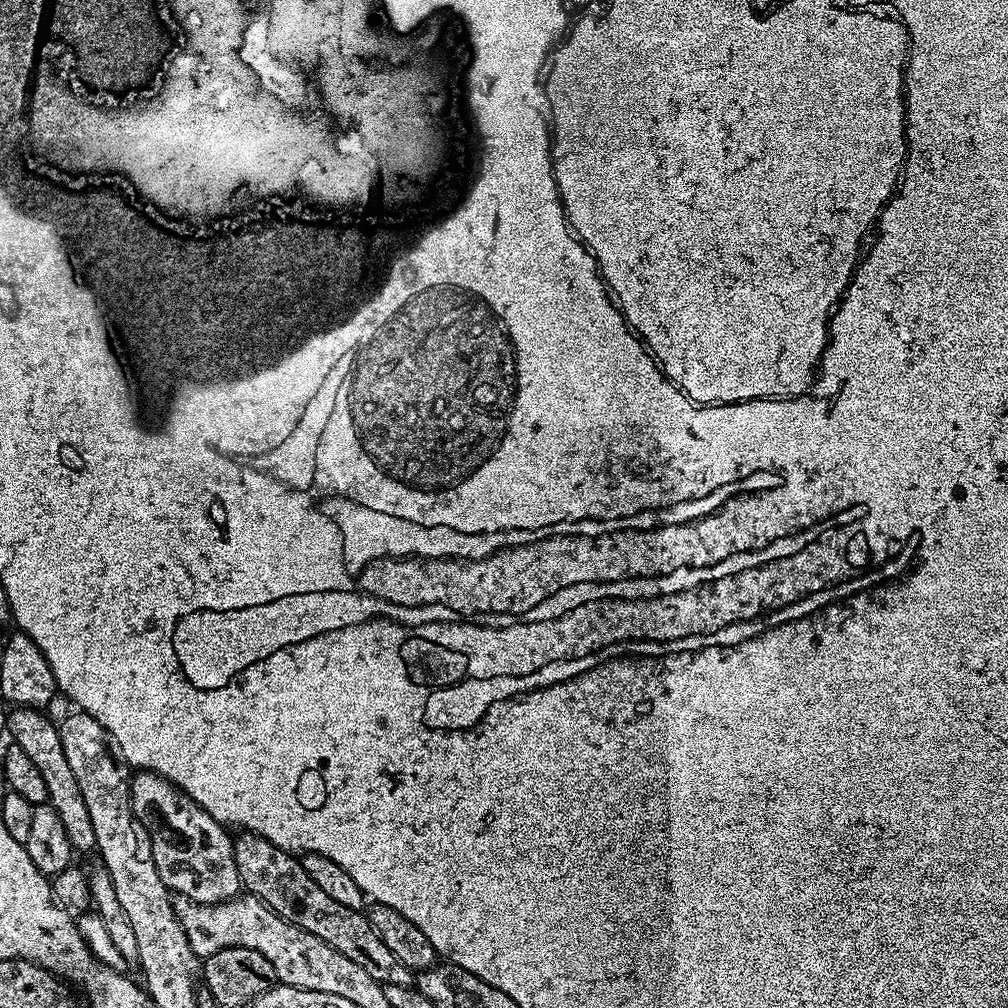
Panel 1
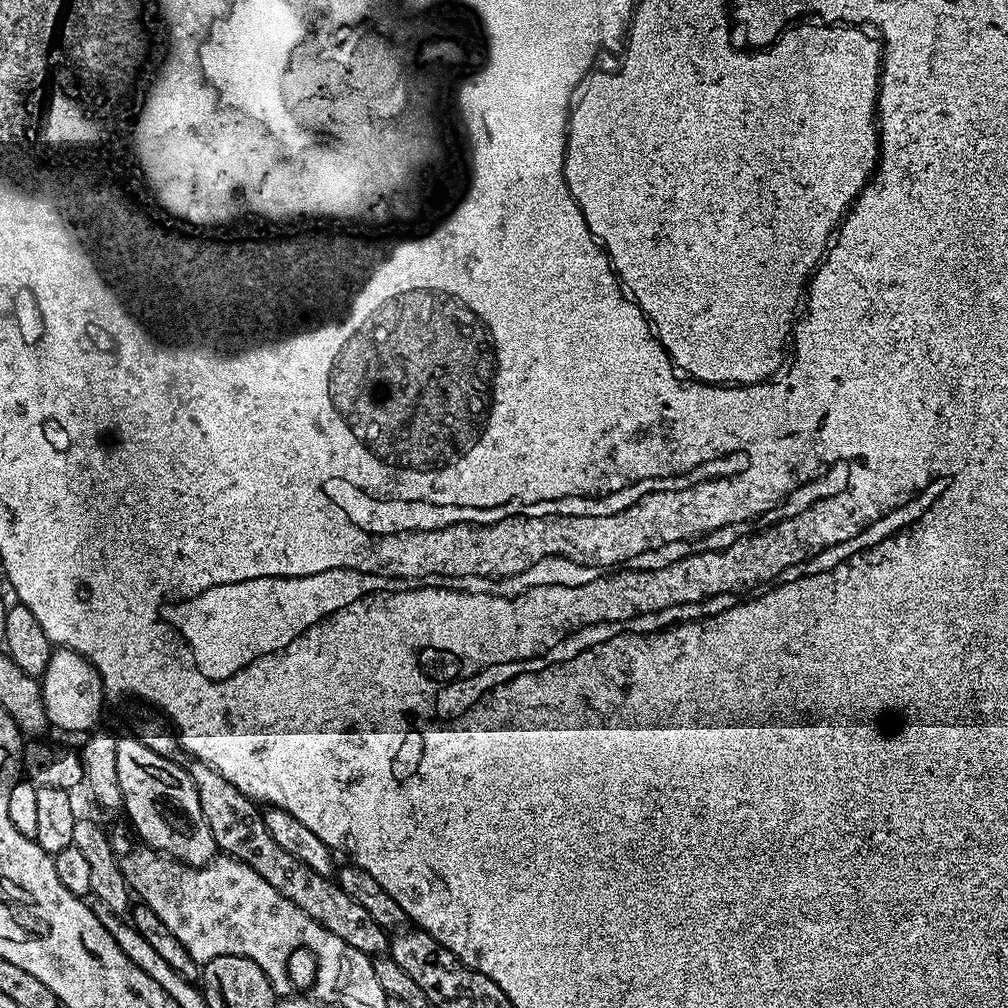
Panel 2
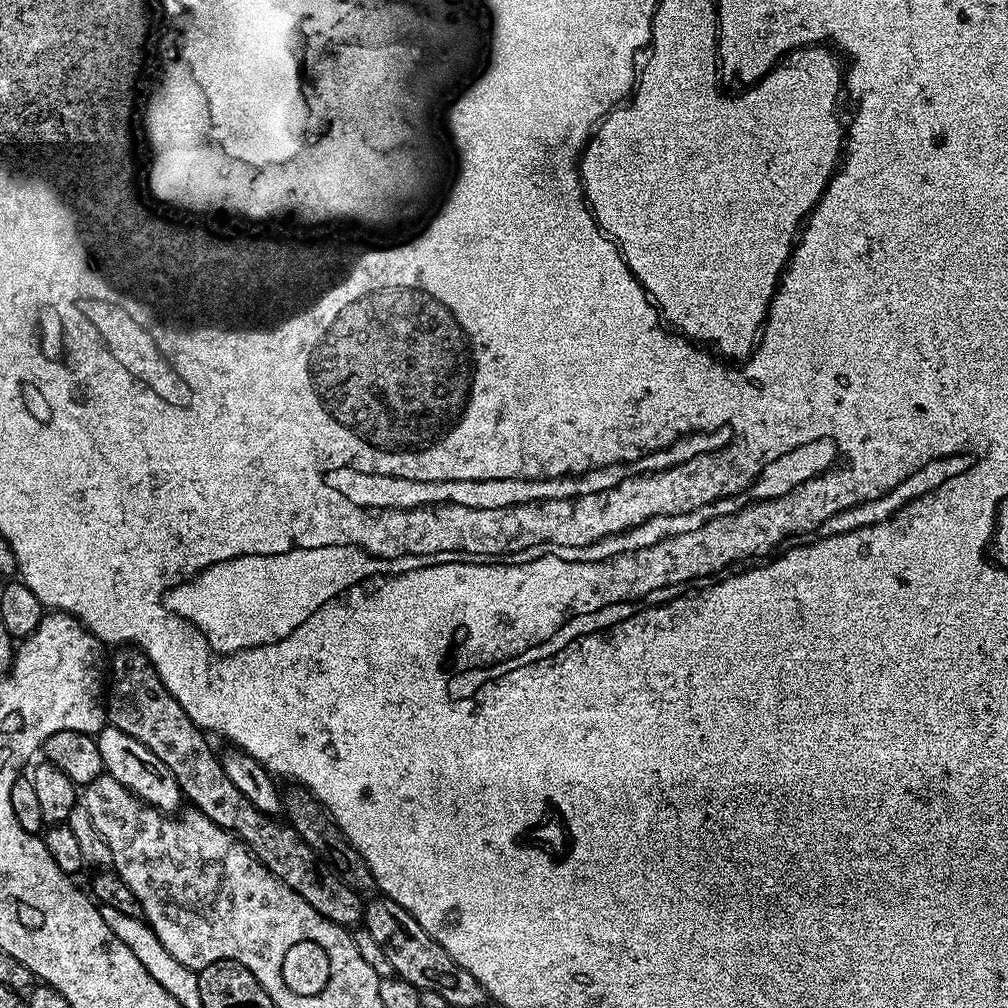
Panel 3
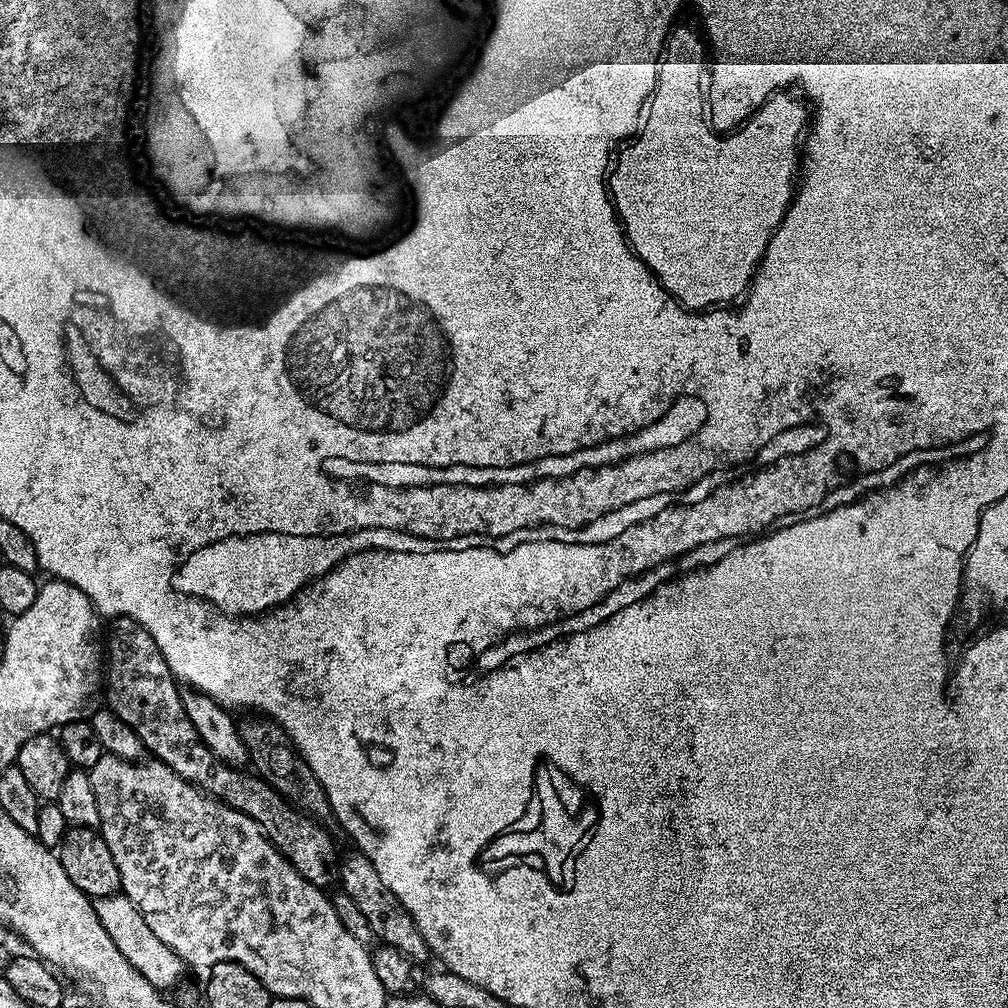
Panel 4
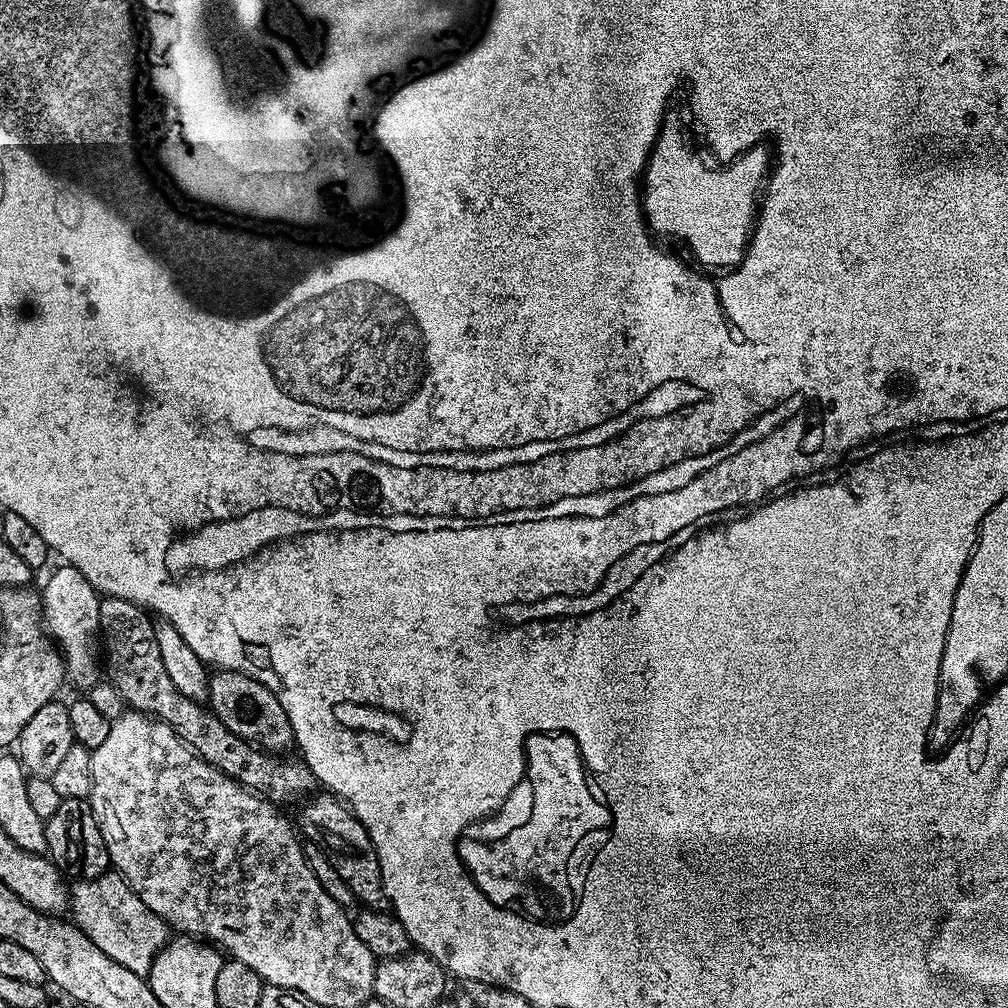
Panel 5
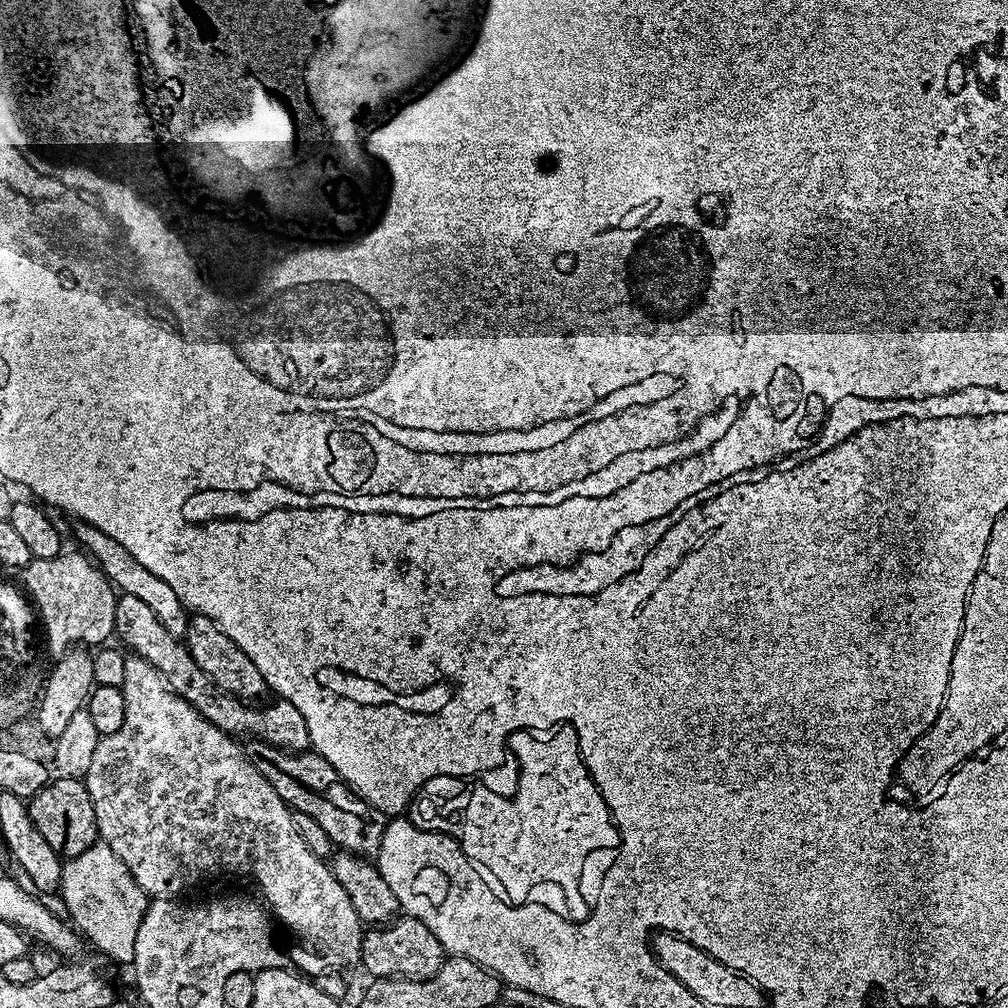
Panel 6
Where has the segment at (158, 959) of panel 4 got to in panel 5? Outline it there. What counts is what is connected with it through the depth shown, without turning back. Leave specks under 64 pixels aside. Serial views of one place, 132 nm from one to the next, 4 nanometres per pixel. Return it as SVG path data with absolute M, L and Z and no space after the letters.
M109 870L96 879L81 879L78 883L80 884L73 883L70 888L70 912L76 915L76 927L88 935L90 942L94 942L94 946L98 946L102 954L114 958L114 962L126 966L126 970L134 970L134 974L147 977L154 958L170 939L168 925L162 918L158 918L158 914L150 910L150 906L146 906L146 902L142 902L142 898L138 898L138 894L134 894L134 890L124 881L124 877L115 870Z

